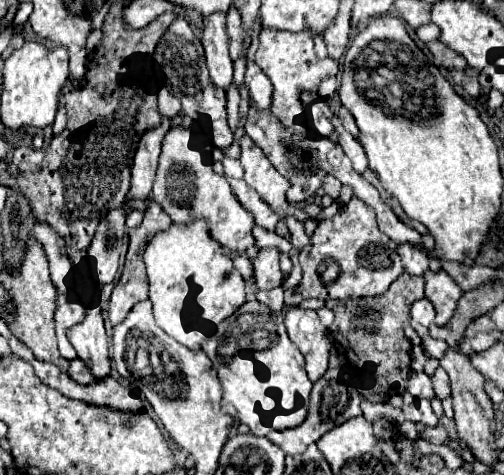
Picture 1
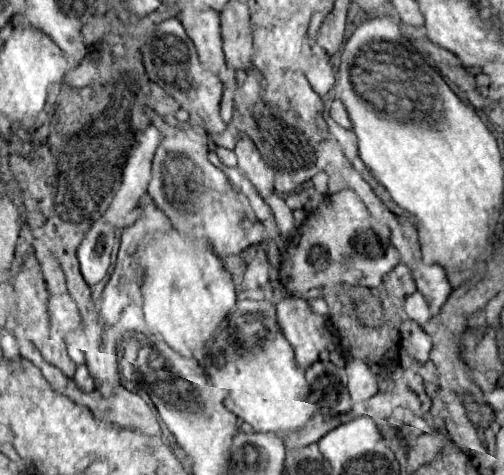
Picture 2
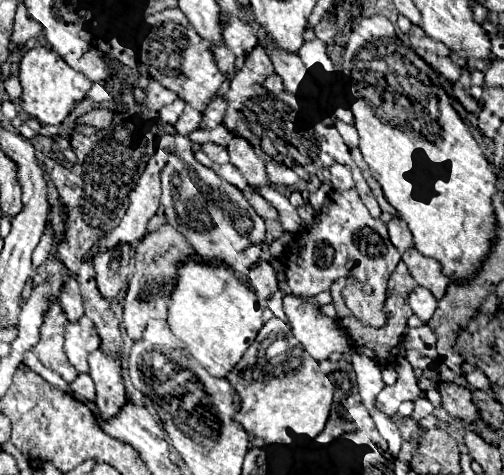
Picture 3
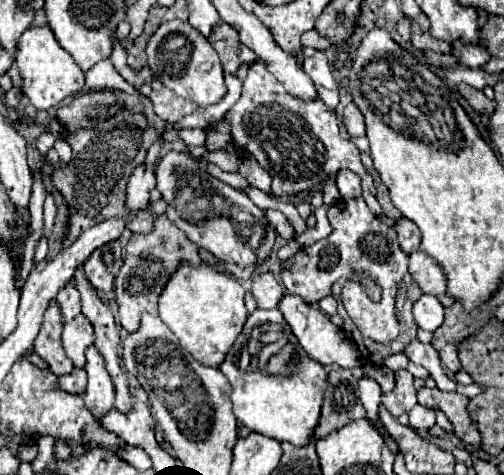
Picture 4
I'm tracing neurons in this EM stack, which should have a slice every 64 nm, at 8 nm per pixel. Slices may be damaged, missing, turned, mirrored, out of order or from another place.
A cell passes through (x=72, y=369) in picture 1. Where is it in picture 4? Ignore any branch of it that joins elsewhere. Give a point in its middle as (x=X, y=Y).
(x=75, y=384)

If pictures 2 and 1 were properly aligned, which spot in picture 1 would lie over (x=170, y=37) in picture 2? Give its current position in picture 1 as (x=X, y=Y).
(x=178, y=38)

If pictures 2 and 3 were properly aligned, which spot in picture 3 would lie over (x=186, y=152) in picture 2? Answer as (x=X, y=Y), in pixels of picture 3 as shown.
(x=176, y=149)

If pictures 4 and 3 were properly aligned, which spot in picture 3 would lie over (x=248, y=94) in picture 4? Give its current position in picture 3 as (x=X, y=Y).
(x=241, y=80)

